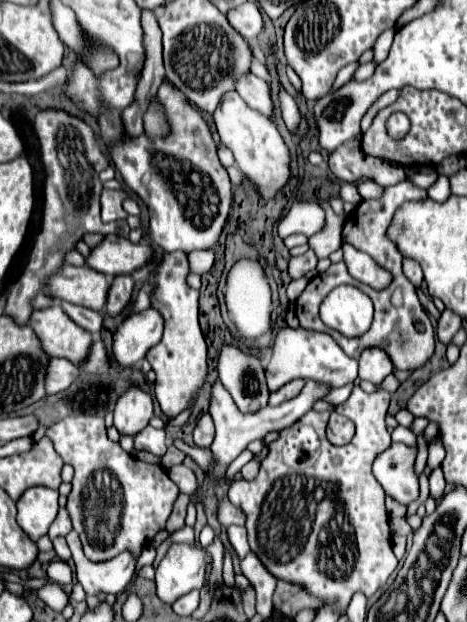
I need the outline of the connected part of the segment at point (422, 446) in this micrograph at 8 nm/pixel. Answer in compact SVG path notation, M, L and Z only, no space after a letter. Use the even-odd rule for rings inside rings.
M423 432L417 436L417 440L419 440L419 450L417 450L417 460L415 460L415 472L421 474L425 468L425 462L427 462L427 446L429 444L427 444L427 438Z

